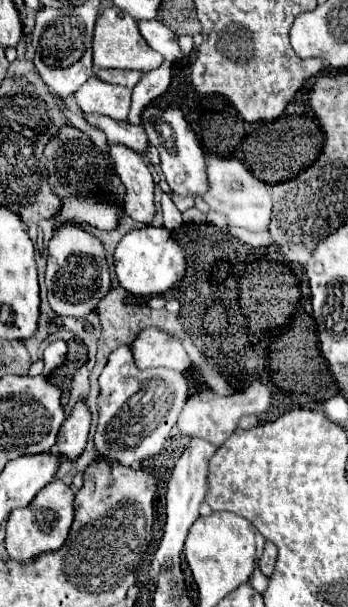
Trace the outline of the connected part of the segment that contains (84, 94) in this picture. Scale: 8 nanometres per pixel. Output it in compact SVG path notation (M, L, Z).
M91 77L81 89L75 93L75 101L83 113L97 113L111 119L127 121L127 113L131 107L131 89L117 87Z

